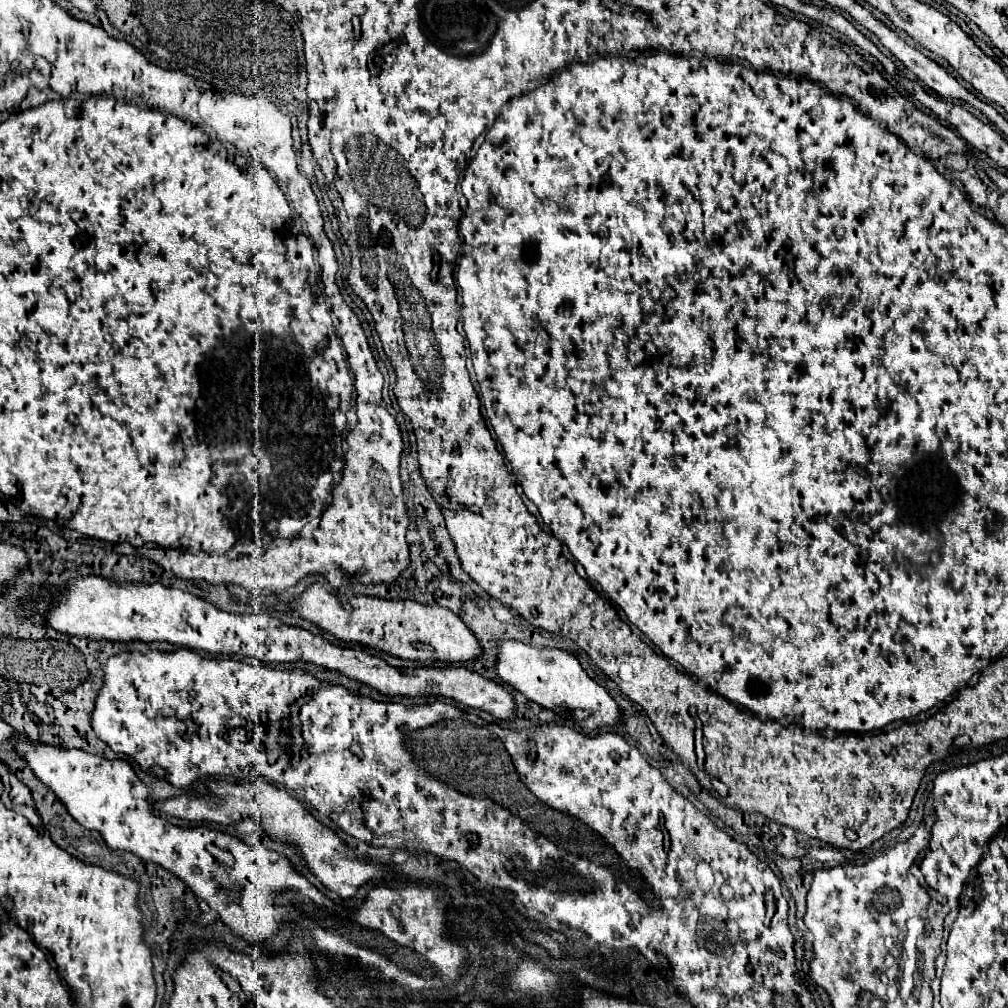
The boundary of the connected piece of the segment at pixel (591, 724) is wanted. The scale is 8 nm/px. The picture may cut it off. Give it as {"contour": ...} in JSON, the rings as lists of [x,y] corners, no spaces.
{"contour":[[[497,640],[495,670],[505,684],[513,686],[527,700],[533,700],[559,716],[571,716],[575,710],[589,710],[591,714],[581,720],[587,730],[619,724],[621,712],[615,700],[605,692],[605,688],[585,674],[579,660],[571,652],[559,648],[535,648],[519,640]]]}

